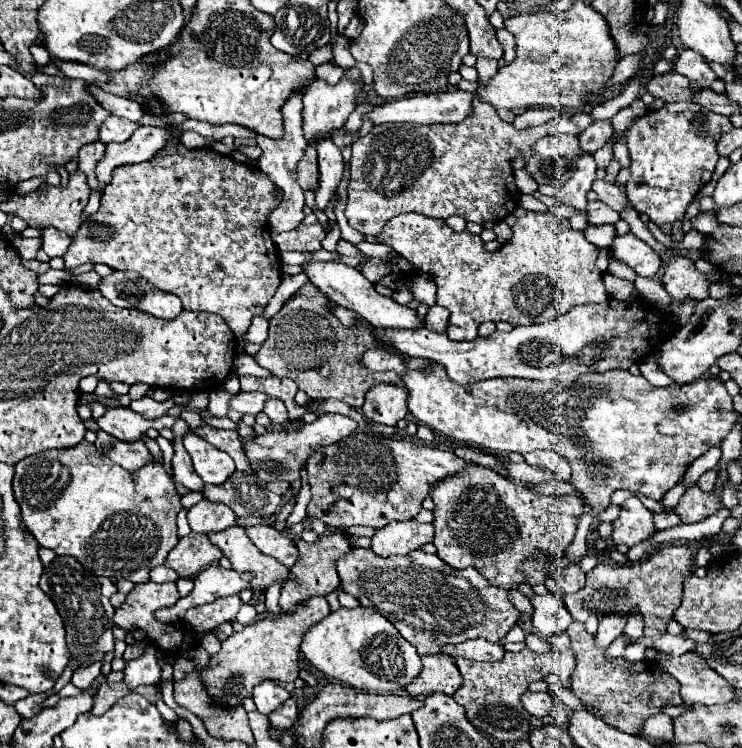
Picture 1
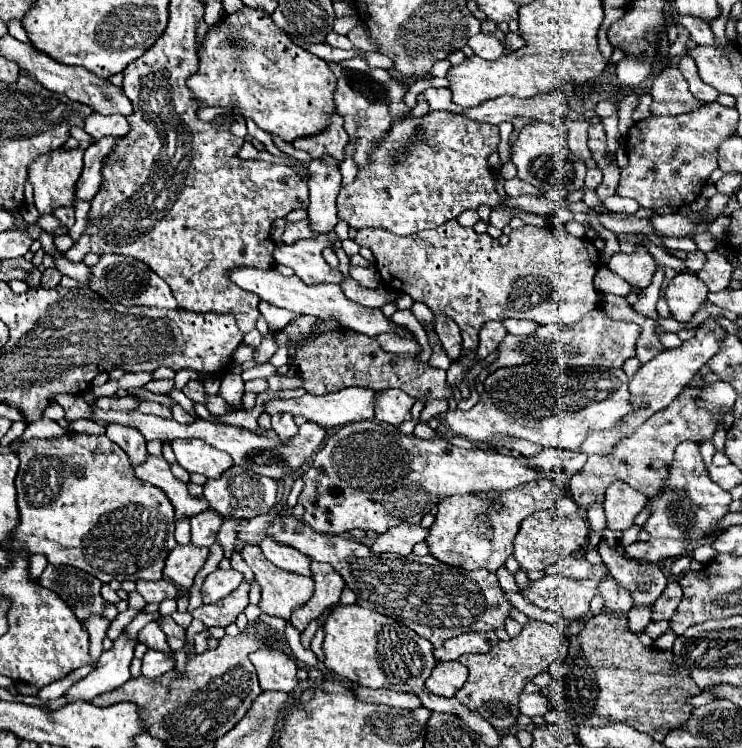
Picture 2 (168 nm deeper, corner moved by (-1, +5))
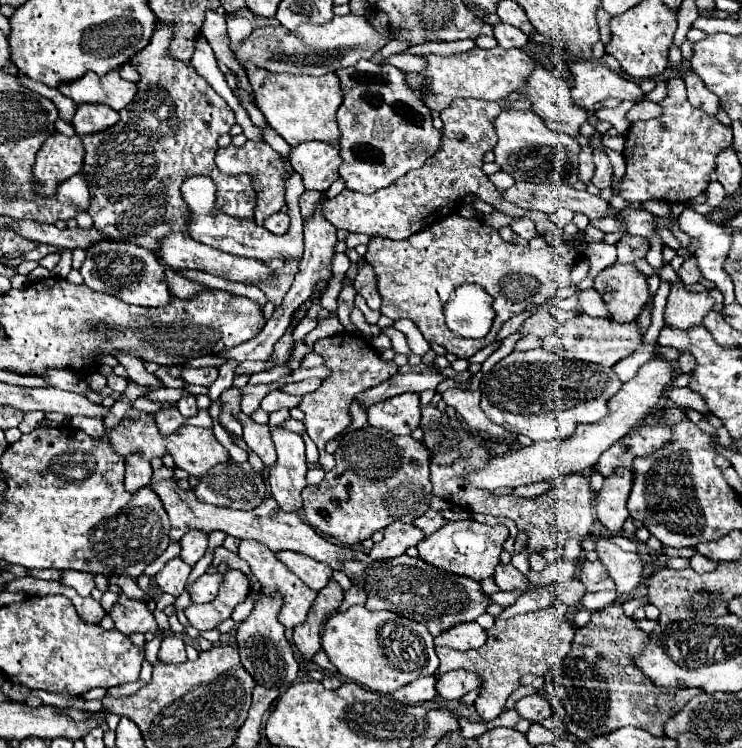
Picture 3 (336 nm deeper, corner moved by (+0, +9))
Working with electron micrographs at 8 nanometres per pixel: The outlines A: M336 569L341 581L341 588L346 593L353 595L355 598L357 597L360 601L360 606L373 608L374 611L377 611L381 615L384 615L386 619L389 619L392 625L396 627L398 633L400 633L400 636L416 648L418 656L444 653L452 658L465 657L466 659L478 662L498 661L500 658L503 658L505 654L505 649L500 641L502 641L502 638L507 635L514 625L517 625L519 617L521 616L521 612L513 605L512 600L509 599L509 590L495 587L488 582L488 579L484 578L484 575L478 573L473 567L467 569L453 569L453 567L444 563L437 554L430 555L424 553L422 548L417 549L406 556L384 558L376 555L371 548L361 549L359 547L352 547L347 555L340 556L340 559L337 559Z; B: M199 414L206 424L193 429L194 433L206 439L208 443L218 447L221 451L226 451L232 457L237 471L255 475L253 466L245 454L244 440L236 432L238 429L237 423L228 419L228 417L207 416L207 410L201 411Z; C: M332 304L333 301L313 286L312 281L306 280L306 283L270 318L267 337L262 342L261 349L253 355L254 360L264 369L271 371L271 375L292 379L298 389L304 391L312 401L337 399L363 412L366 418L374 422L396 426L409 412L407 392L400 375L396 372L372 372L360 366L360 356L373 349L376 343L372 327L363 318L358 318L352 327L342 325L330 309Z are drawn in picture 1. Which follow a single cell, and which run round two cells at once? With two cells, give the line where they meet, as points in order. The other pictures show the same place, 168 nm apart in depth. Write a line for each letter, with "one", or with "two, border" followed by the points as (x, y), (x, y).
A: two, border (499, 642), (476, 637), (459, 643), (449, 643), (441, 650), (442, 652)
B: two, border (206, 424), (221, 428), (235, 431)
C: two, border (402, 386), (387, 381), (377, 382), (364, 395), (360, 410)

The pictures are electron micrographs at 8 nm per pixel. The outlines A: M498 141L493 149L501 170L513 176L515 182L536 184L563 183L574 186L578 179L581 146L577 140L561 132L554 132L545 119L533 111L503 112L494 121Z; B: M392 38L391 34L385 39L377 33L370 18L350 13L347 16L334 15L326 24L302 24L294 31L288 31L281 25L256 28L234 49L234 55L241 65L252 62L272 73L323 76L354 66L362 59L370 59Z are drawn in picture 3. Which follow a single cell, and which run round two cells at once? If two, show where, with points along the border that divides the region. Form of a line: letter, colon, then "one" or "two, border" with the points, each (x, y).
A: one
B: one

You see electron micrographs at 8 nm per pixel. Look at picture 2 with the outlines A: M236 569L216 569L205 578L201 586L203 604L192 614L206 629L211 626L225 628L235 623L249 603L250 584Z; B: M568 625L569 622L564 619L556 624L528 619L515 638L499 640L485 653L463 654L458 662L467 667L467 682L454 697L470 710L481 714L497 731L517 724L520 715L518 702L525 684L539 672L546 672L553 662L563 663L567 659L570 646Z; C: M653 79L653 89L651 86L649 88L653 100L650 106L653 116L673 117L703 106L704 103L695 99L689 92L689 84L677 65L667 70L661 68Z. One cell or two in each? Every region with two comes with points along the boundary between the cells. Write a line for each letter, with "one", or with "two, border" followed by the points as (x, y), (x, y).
A: two, border (243, 579), (234, 589), (217, 601), (203, 604)
B: one
C: one

